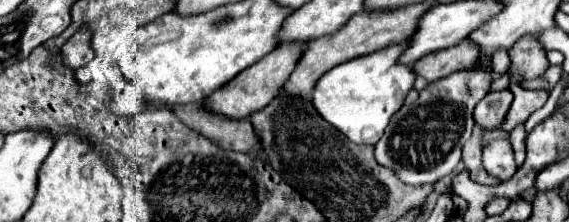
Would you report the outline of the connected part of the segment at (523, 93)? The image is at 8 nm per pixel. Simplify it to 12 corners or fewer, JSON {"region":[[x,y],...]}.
{"region":[[509,86],[515,100],[501,126],[511,132],[547,102],[547,90]]}

